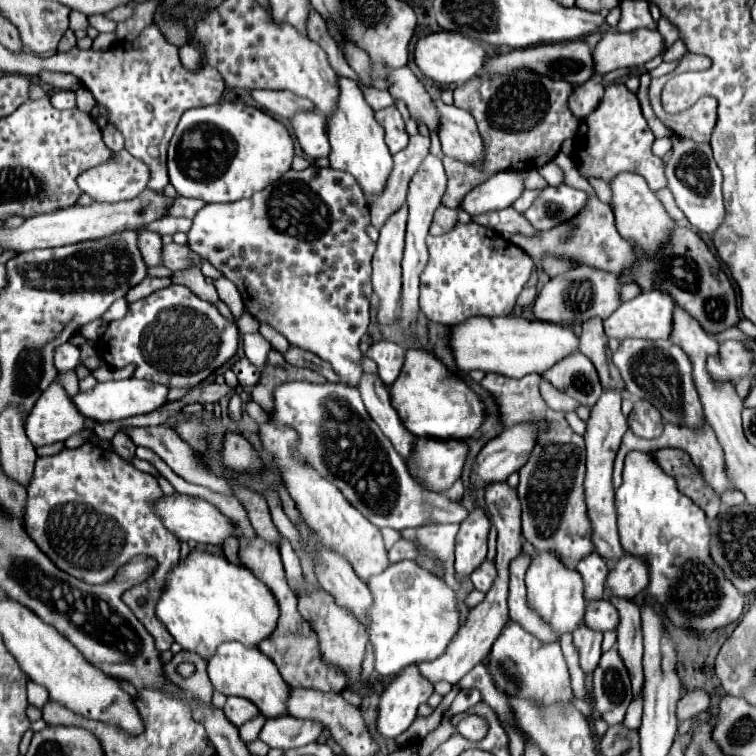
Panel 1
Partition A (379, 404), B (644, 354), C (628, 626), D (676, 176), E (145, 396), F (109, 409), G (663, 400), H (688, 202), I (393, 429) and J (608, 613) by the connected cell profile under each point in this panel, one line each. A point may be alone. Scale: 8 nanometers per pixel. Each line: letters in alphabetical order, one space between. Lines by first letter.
A I
B G
C
D H
E F
J

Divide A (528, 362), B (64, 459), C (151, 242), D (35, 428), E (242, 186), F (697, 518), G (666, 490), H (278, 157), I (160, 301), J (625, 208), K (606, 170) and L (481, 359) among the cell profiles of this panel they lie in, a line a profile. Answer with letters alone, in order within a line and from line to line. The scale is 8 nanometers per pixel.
A L
B
C
D
E H
F G
I
J
K

